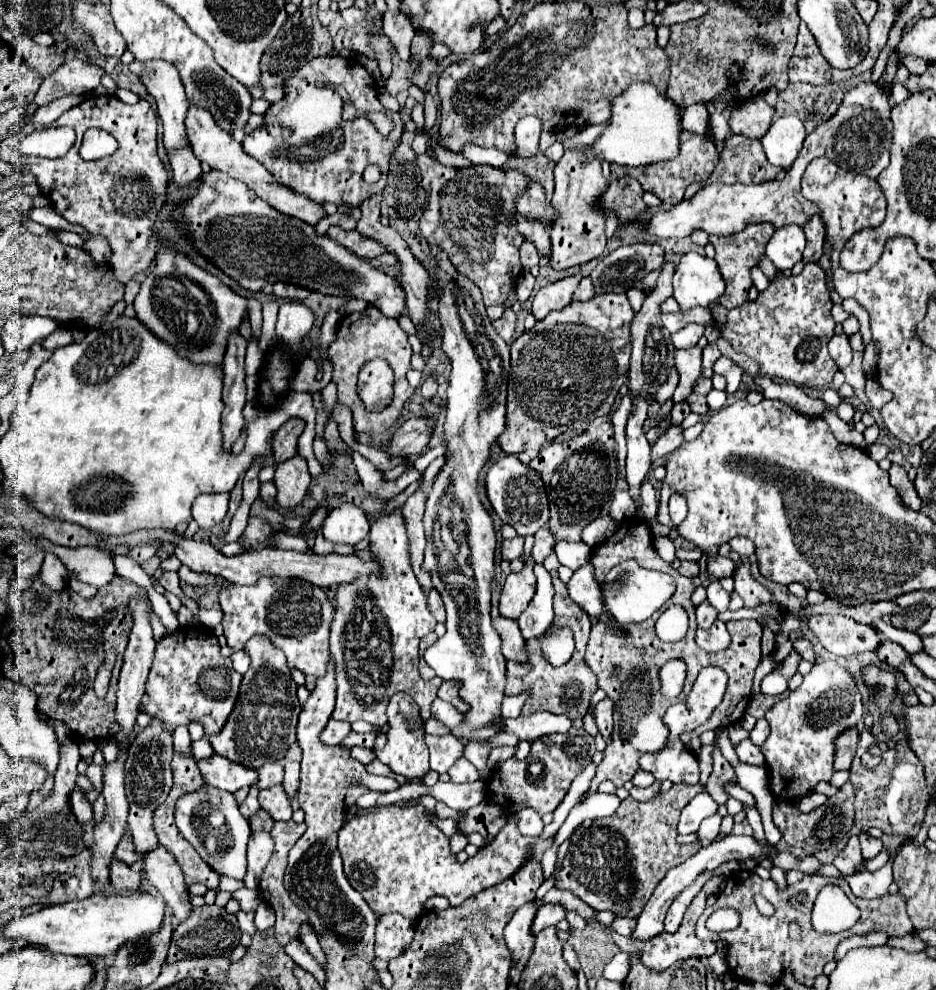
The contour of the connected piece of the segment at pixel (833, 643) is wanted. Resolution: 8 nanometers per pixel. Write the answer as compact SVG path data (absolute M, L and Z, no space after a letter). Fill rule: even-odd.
M816 615L808 619L808 629L818 637L822 647L838 657L876 651L880 637L870 625L856 623L844 615Z

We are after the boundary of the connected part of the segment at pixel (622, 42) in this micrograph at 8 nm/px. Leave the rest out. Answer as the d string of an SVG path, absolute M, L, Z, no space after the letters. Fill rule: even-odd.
M552 1L532 7L484 53L448 67L440 81L438 93L442 101L440 145L448 151L462 153L466 143L478 147L496 147L506 153L516 153L514 127L524 115L544 119L546 131L558 133L564 129L584 129L604 123L612 99L622 93L632 81L652 81L660 91L666 91L670 77L668 55L656 43L656 27L646 25L632 29L626 23L628 9L622 3L588 5L584 1Z

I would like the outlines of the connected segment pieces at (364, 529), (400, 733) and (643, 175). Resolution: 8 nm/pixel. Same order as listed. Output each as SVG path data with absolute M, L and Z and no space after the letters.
M342 503L332 509L322 523L322 535L332 543L356 545L370 531L366 513L352 503Z
M396 693L392 697L390 707L388 707L388 725L390 725L388 743L382 749L373 748L374 755L398 775L404 775L406 779L422 779L430 771L430 767L428 767L428 747L424 743L424 731L422 731L418 707L404 693Z
M684 131L680 137L680 155L674 161L664 161L664 163L654 163L650 167L638 167L638 169L628 169L628 167L620 167L620 165L612 165L612 177L624 177L630 175L634 179L638 179L642 183L642 187L646 191L652 191L656 197L660 197L664 203L668 205L678 205L682 201L682 195L686 191L686 187L694 181L706 181L710 177L710 173L714 171L718 163L718 155L716 155L716 147L714 143L710 143L706 137L696 135L696 133L688 133Z

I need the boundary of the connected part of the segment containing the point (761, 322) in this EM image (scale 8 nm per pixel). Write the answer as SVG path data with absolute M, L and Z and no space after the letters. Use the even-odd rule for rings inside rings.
M804 265L804 271L796 277L778 273L770 281L770 287L752 303L744 303L736 309L714 305L712 317L714 325L728 337L734 349L760 365L762 375L800 387L826 387L838 371L838 365L828 355L828 341L836 327L830 309L832 301L826 289L824 271L818 265Z

